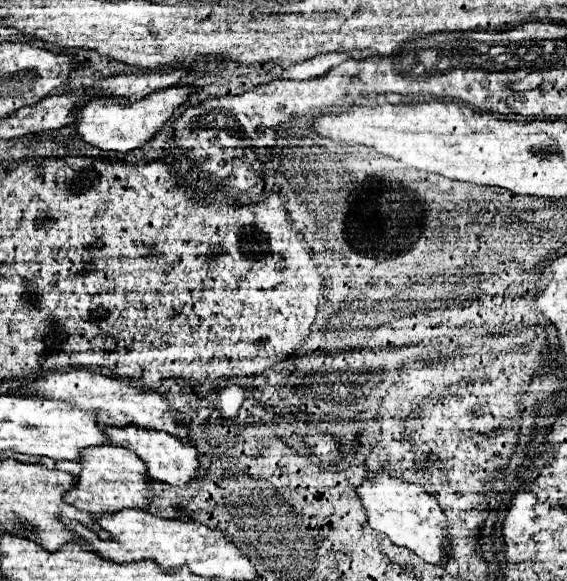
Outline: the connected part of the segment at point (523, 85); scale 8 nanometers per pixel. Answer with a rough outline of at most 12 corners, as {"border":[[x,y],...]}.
{"border":[[530,72],[524,79],[509,83],[514,91],[538,87],[543,79]]}

